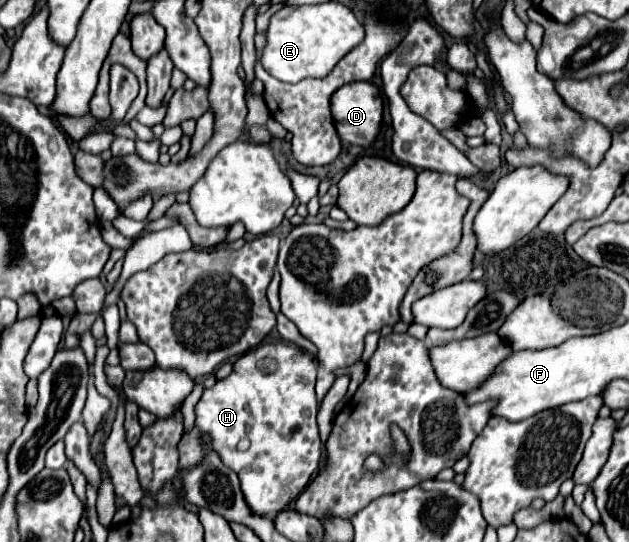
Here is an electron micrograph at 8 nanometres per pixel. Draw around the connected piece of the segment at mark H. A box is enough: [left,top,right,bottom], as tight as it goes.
[177,343,321,517]

